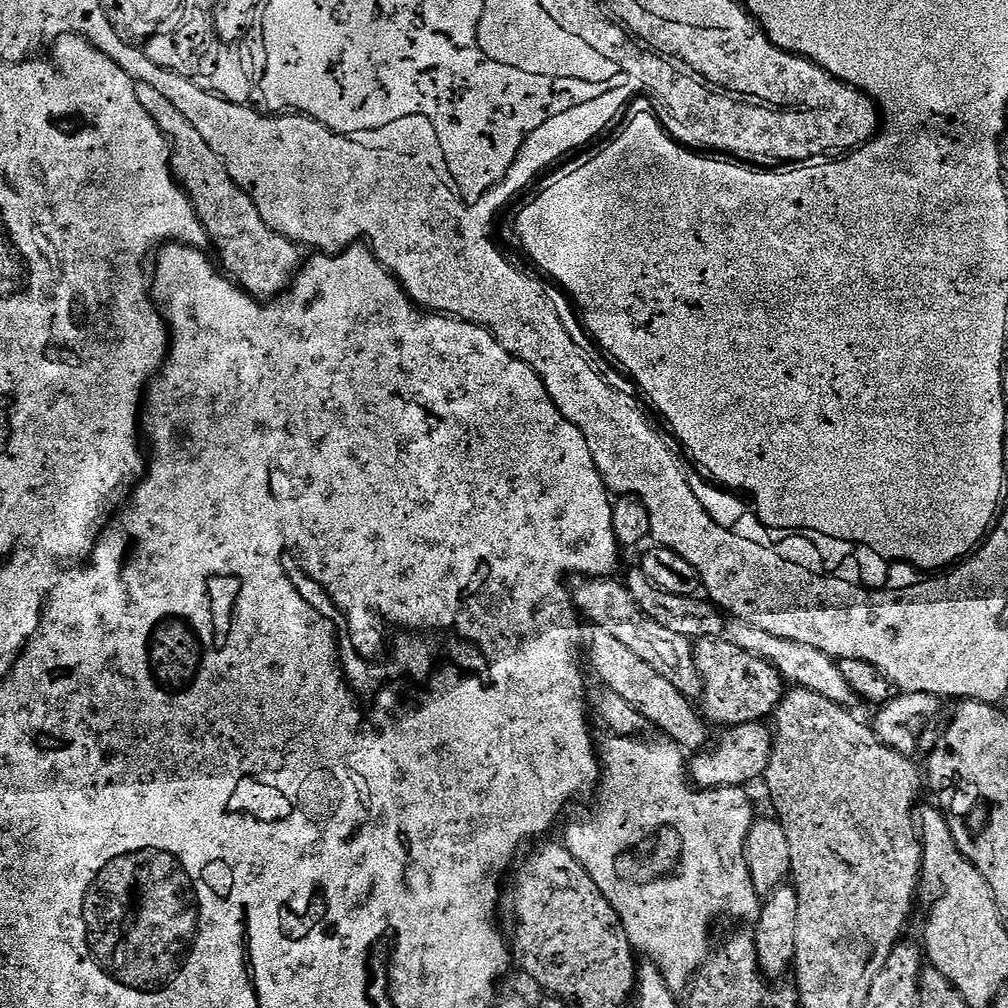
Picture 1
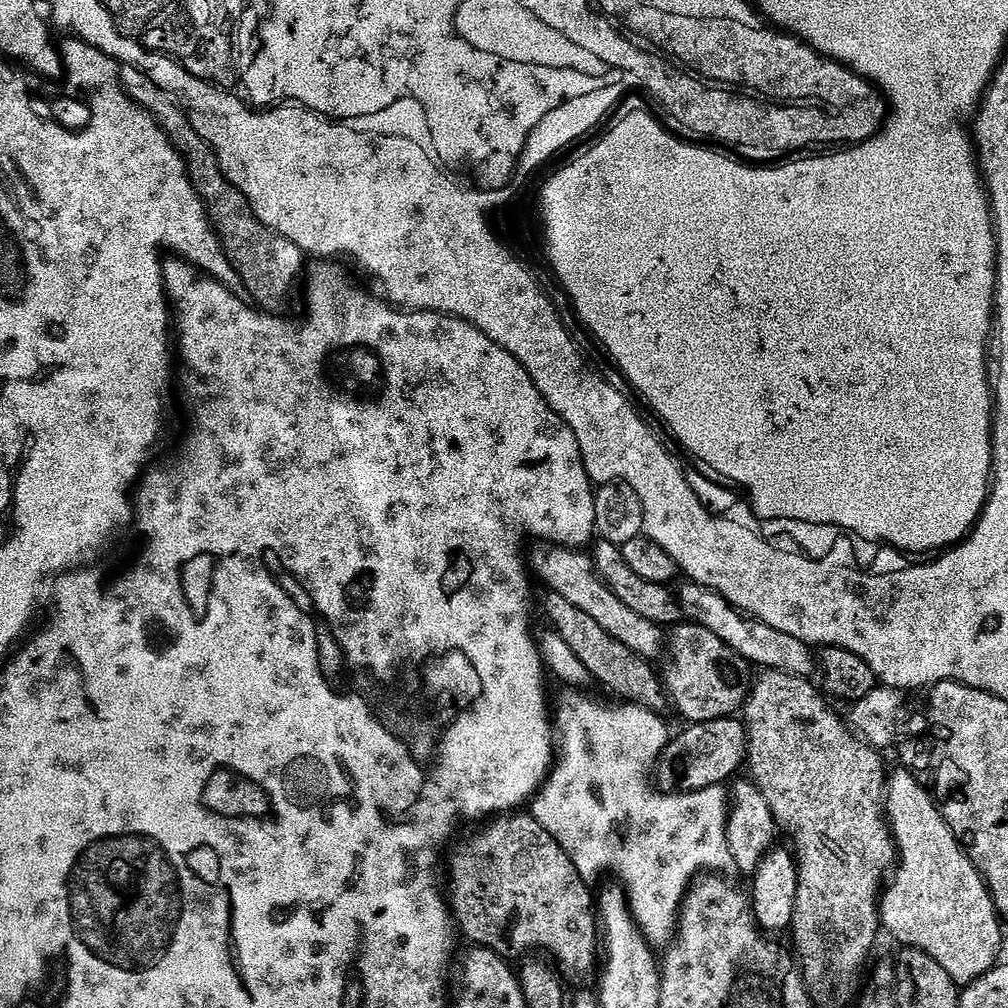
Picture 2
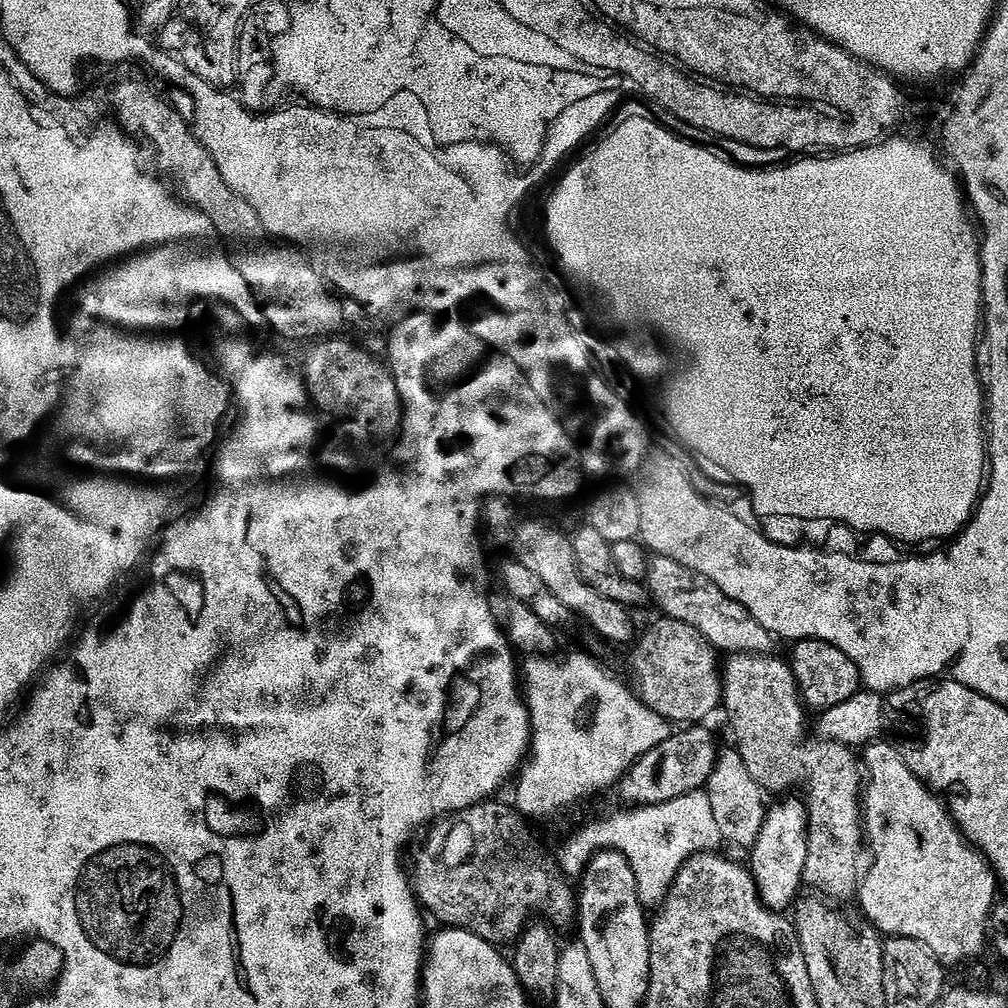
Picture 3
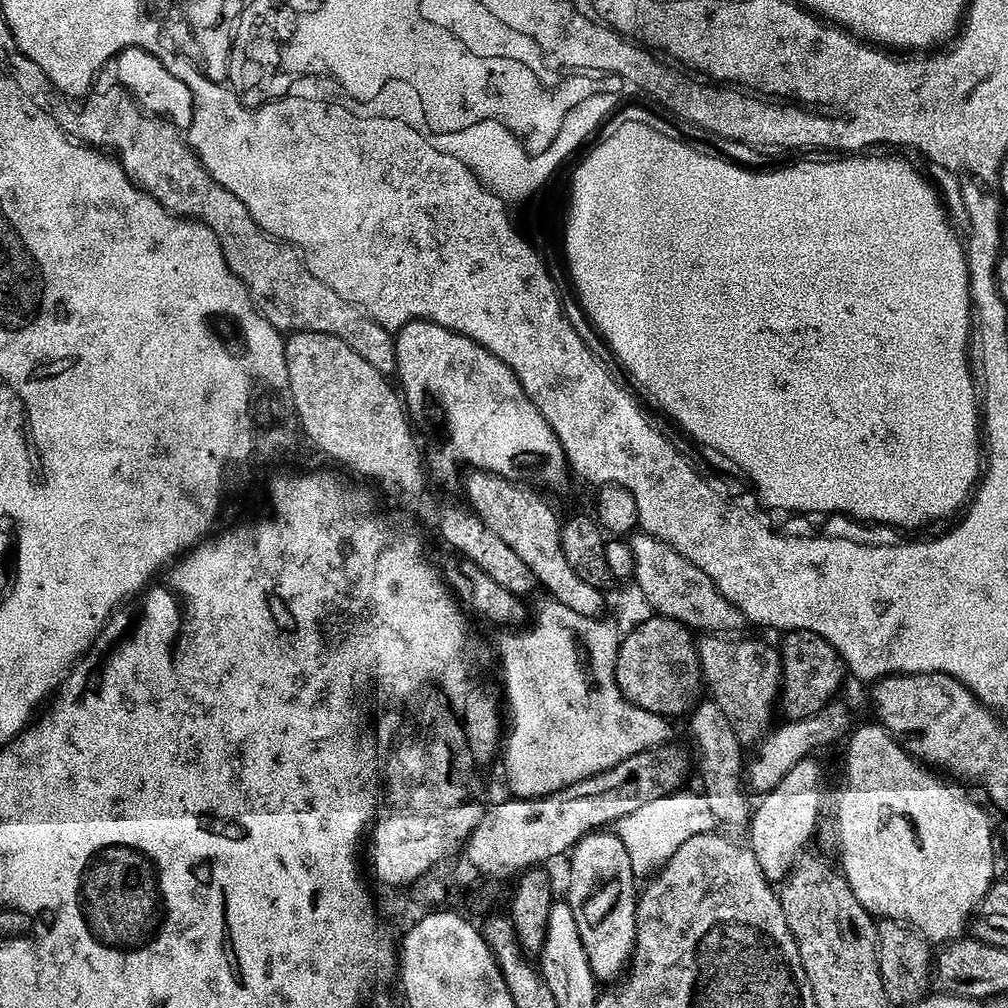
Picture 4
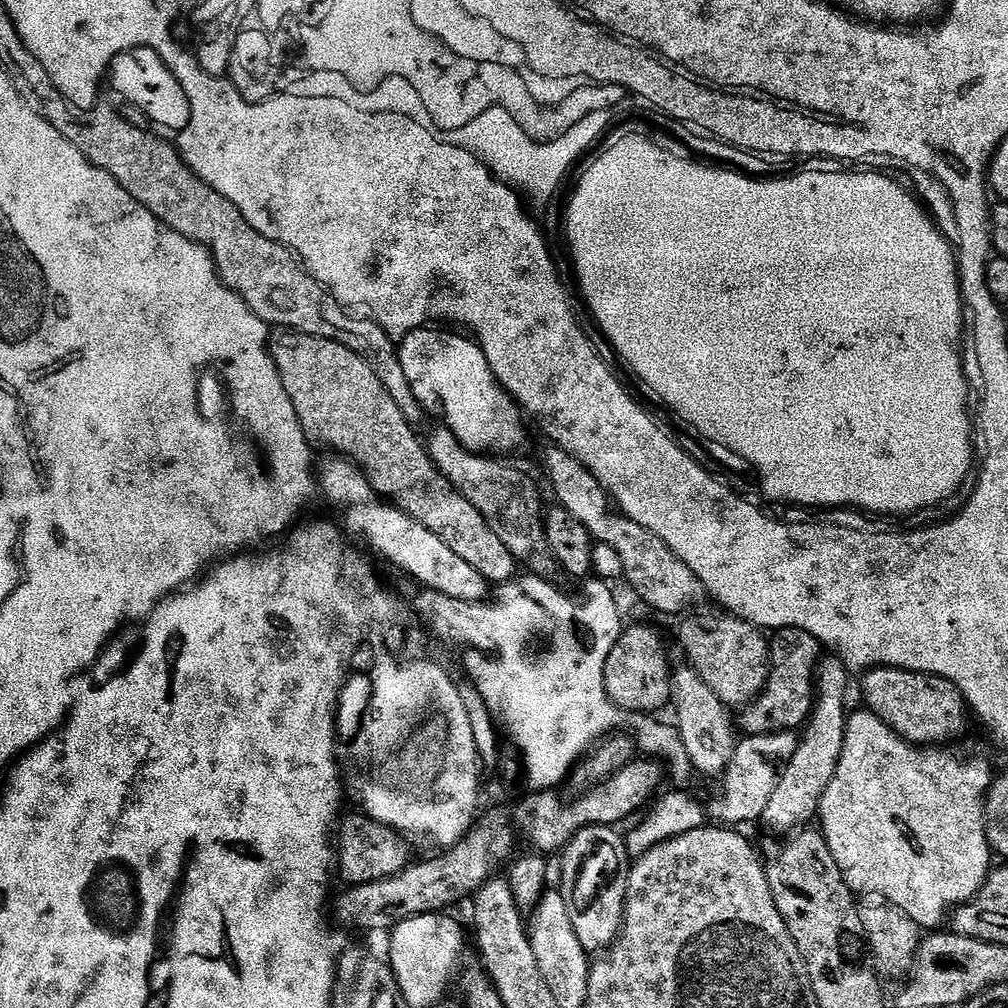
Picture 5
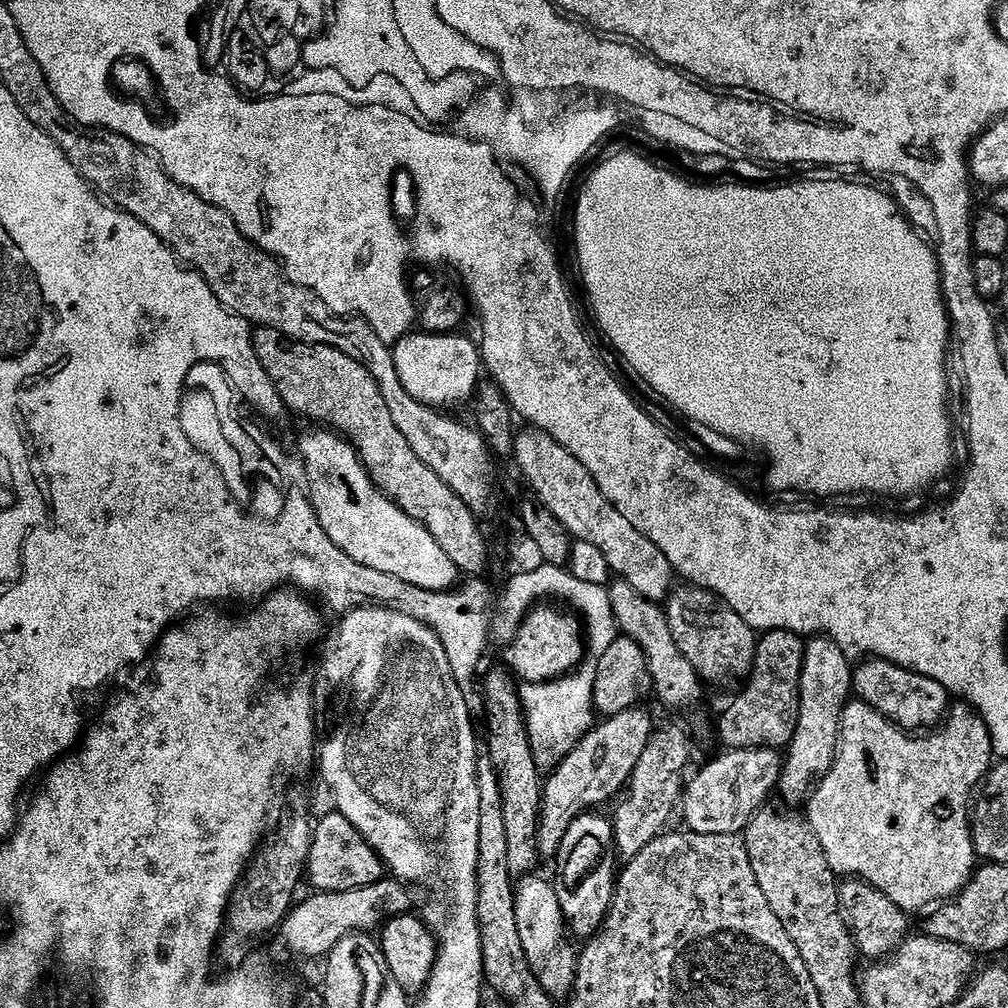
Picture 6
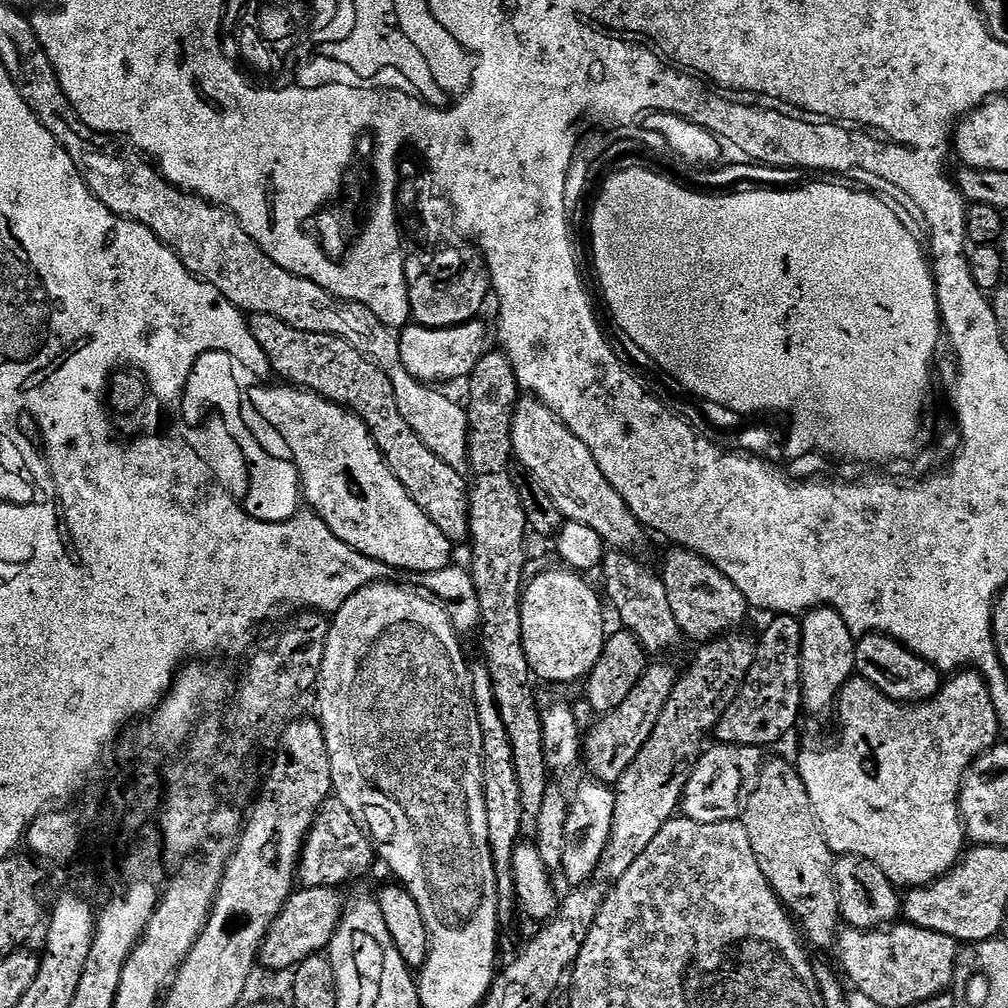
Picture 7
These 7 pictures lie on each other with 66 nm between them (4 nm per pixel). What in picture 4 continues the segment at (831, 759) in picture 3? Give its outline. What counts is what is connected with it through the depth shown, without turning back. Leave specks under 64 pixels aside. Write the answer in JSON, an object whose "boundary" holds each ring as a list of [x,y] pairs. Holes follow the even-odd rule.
{"boundary":[[[708,634],[699,641],[700,668],[704,674],[707,691],[712,691],[711,699],[728,717],[737,736],[744,746],[755,745],[764,740],[766,733],[773,727],[772,711],[777,711],[778,701],[782,696],[782,681],[784,679],[784,664],[780,661],[779,651],[760,640],[740,640],[744,638],[729,638],[724,634]]]}

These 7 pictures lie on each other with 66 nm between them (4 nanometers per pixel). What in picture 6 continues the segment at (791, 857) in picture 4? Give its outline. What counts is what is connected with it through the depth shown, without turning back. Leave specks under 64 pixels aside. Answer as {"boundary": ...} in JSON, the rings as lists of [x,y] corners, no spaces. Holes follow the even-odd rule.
{"boundary":[[[812,638],[804,652],[804,674],[800,679],[800,718],[792,743],[786,749],[788,765],[782,768],[779,791],[800,800],[815,789],[818,781],[832,768],[840,746],[840,727],[844,725],[844,707],[854,692],[854,664],[848,661],[849,653],[836,638]]]}

